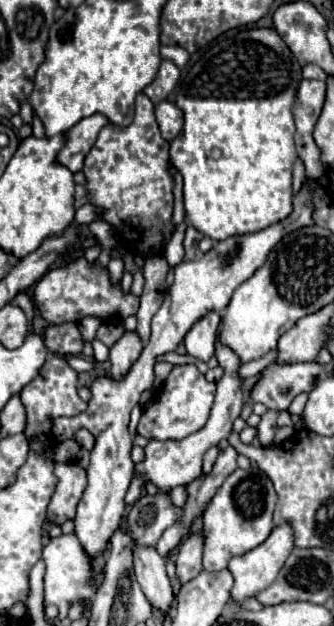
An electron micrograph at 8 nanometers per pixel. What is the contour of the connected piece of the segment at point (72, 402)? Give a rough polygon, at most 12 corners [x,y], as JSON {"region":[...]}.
{"region":[[49,354],[21,390],[25,436],[47,436],[49,420],[77,416],[77,372]]}

